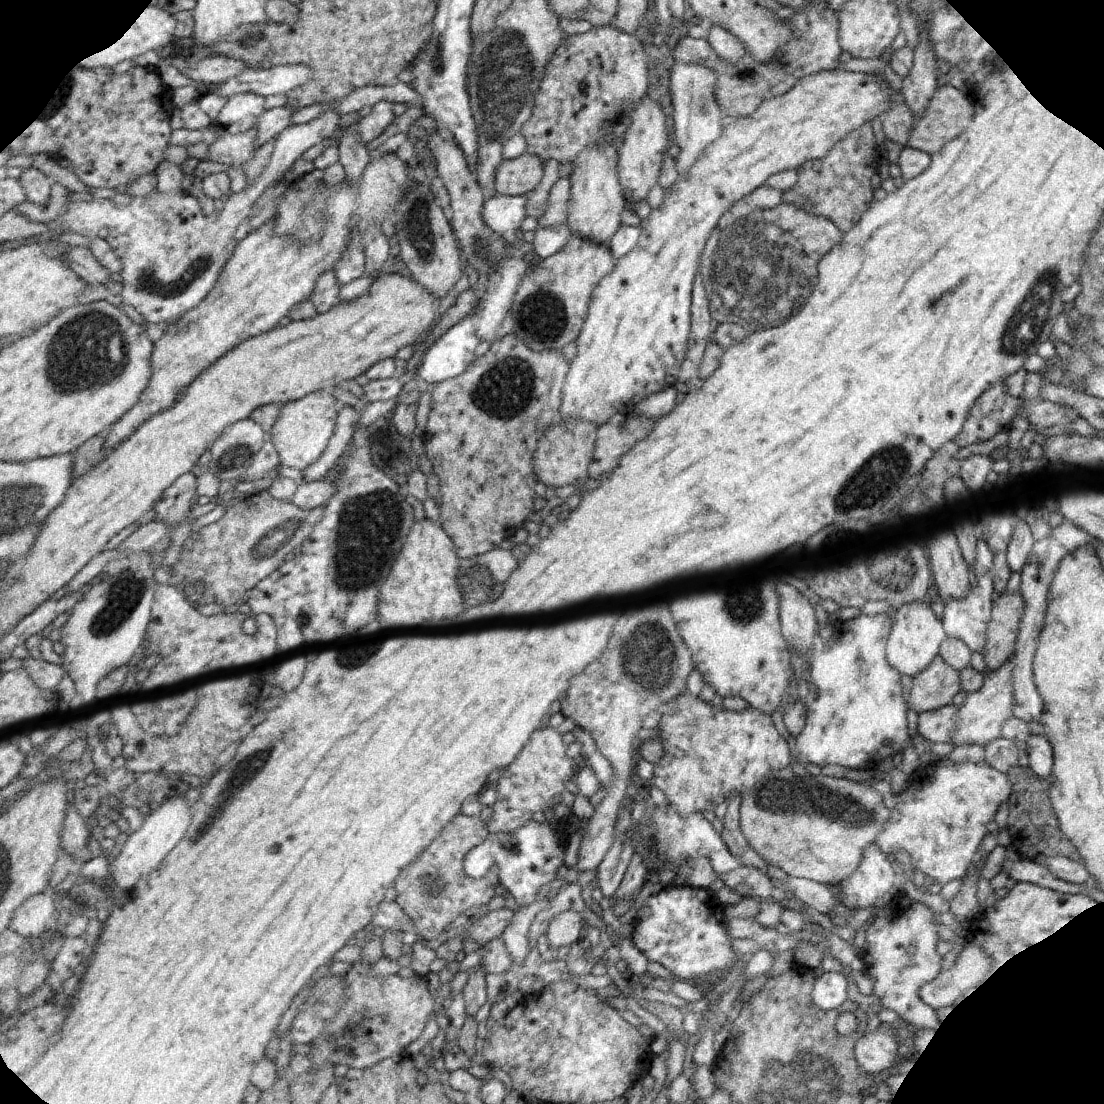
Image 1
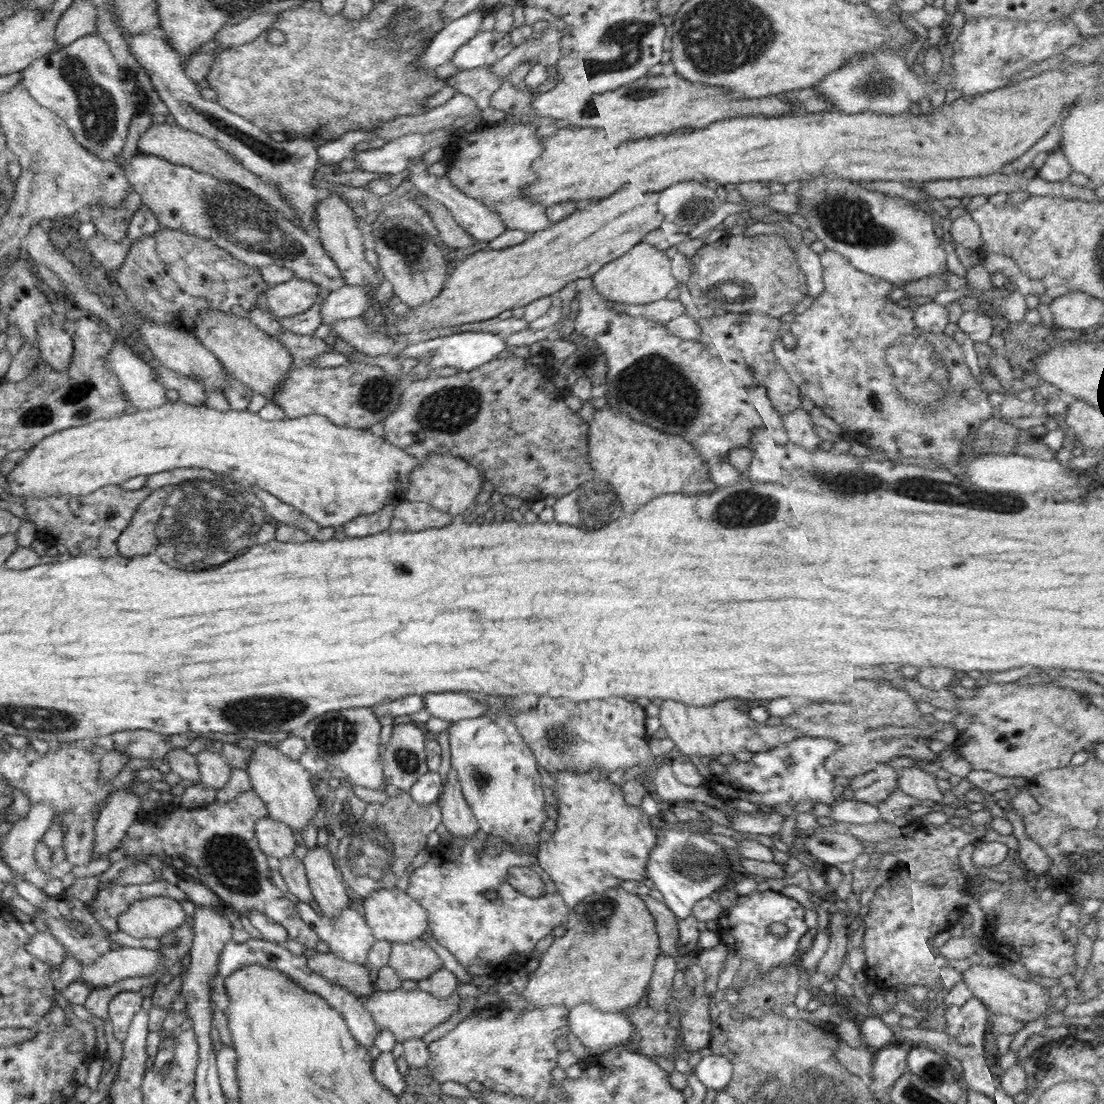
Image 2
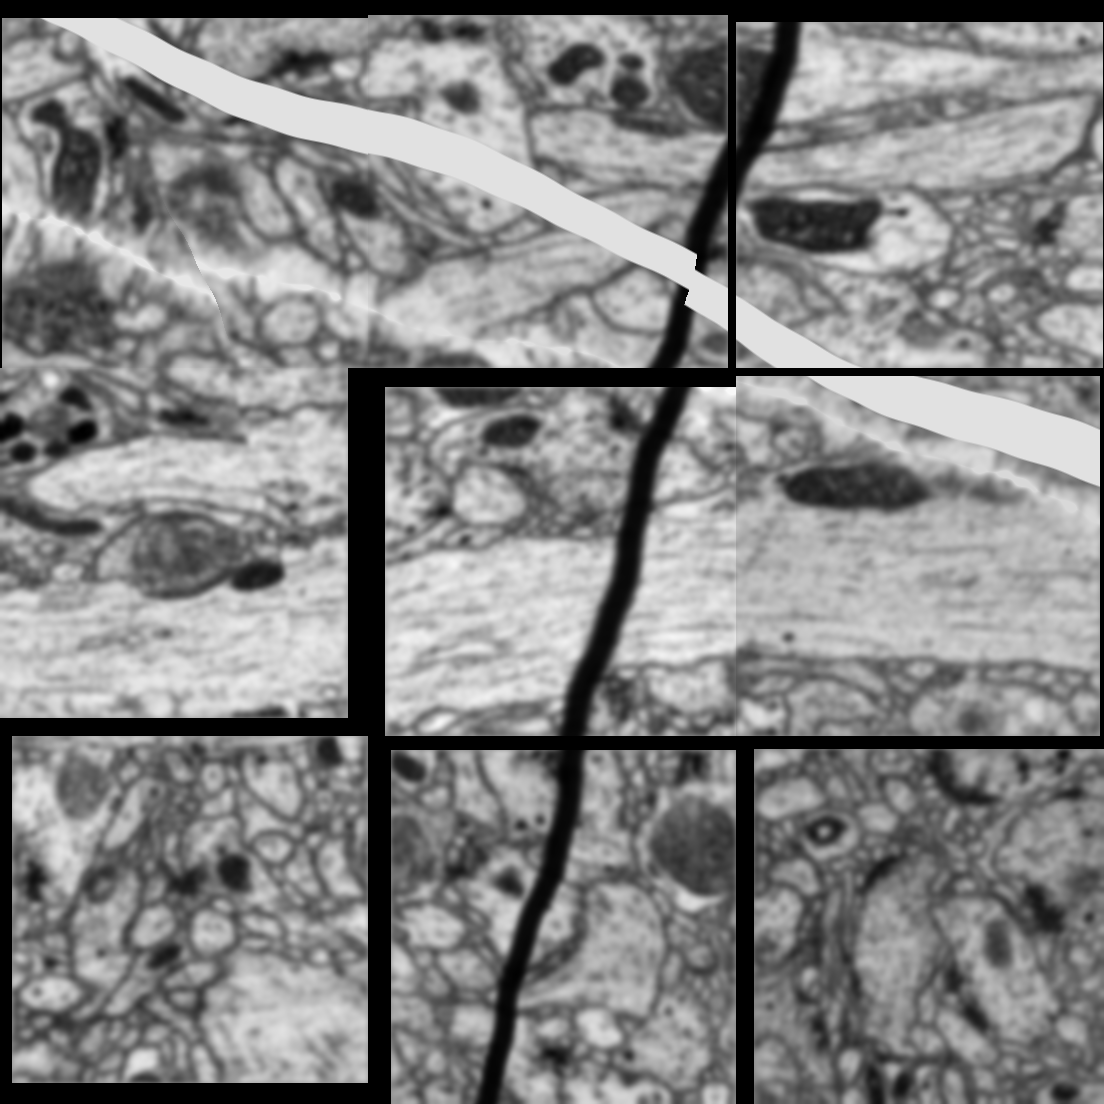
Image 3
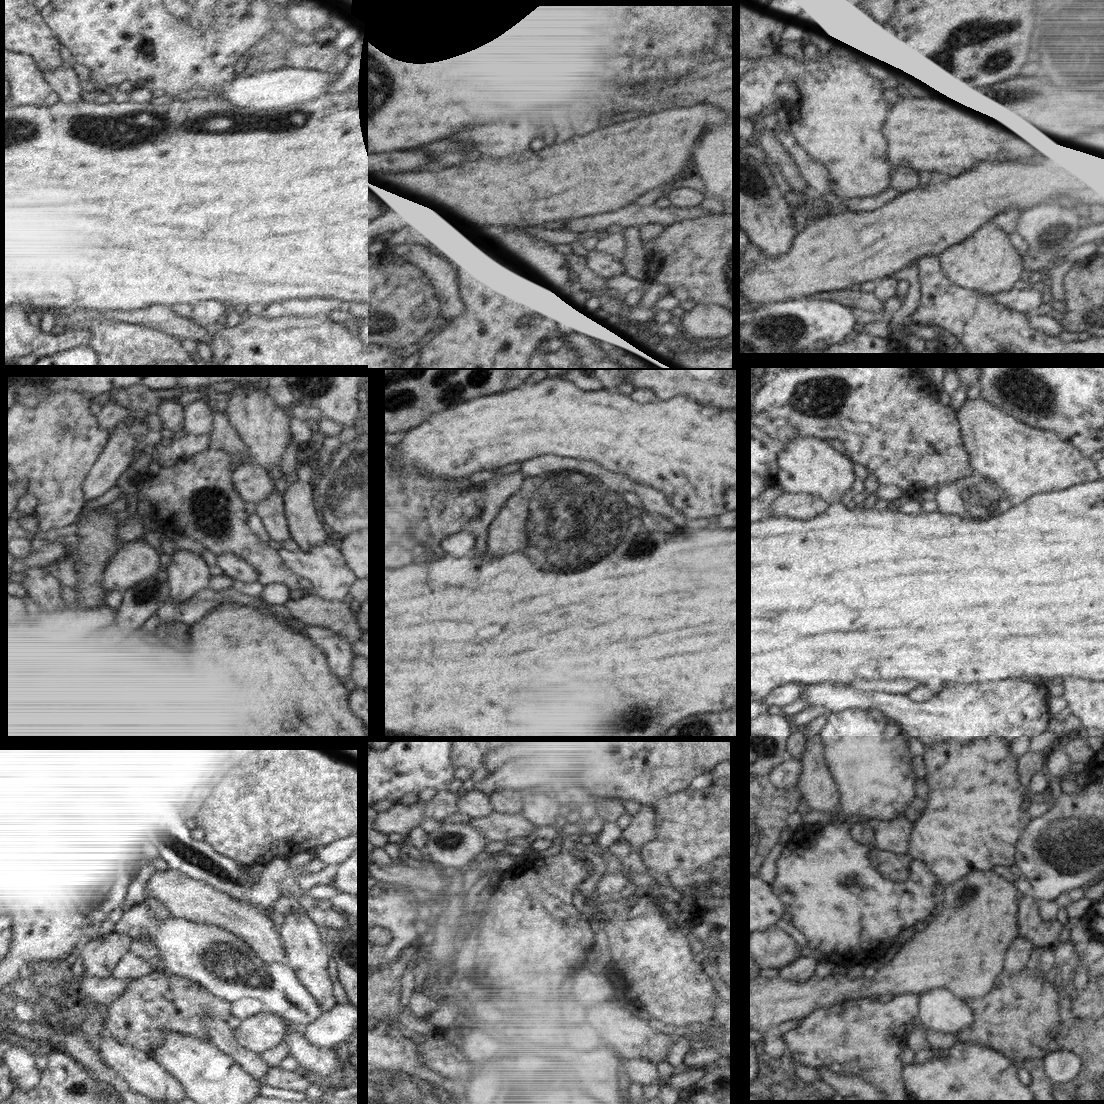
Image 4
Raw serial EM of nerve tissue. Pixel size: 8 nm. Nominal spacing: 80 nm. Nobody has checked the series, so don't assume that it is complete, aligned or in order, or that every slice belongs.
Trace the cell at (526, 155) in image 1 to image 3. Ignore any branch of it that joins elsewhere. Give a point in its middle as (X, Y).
(292, 324)

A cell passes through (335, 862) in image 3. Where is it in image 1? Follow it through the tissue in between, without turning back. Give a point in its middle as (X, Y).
(948, 569)

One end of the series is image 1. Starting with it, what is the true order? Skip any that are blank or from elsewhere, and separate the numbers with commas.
1, 2, 4, 3

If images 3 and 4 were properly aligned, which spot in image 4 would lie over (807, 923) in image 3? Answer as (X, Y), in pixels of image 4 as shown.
(427, 917)

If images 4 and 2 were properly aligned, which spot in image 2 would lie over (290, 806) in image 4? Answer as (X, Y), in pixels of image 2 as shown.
(320, 84)

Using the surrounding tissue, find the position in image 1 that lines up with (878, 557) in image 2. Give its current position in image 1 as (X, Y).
(323, 795)

